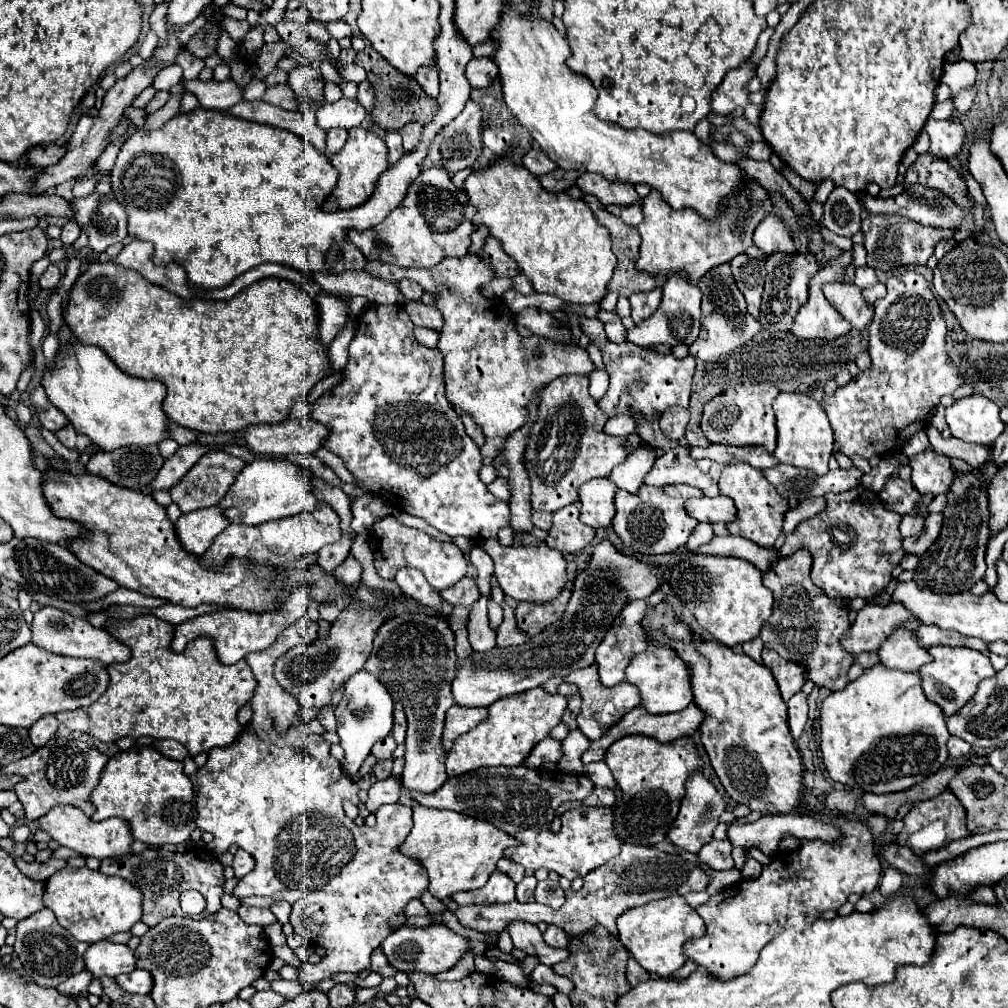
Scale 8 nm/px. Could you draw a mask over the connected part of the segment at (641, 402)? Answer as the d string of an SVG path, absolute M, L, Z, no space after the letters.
M580 319L582 331L590 337L590 341L602 351L604 365L610 375L608 393L598 401L600 409L610 417L628 413L632 417L646 415L646 419L658 417L668 409L668 405L688 407L692 395L692 377L696 369L696 361L692 355L686 359L676 359L674 355L656 353L652 347L640 347L628 341L616 343L610 341L604 333L604 325L600 319Z

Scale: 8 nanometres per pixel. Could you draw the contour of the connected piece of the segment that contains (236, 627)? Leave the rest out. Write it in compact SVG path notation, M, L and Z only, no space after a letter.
M300 585L296 589L292 589L288 595L284 595L282 605L276 611L266 611L266 613L252 613L252 611L240 611L240 609L226 609L226 611L214 611L214 613L206 613L200 617L194 617L190 621L184 621L180 625L176 625L174 631L174 639L172 639L172 651L182 651L190 641L194 641L196 637L208 637L216 651L218 651L218 659L224 665L232 665L240 659L244 659L248 653L252 651L262 651L268 649L278 633L296 623L300 617L306 615L306 609L312 601L312 585Z

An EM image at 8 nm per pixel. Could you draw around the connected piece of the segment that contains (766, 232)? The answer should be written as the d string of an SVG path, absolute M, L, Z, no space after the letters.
M774 213L768 215L754 231L754 245L762 251L776 253L792 253L796 251L796 243L792 241L788 229L784 229L784 223L780 221L780 217L776 217Z

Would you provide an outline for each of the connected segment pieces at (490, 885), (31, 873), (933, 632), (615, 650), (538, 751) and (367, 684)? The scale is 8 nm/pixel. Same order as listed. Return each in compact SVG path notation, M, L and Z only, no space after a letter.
M496 869L496 873L492 873L492 877L488 879L488 883L482 889L474 889L474 891L468 891L468 893L464 893L464 891L456 893L456 895L452 895L452 899L458 905L508 903L508 901L514 899L514 887L516 887L516 883Z
M18 857L16 865L24 875L40 881L40 879L48 879L50 875L54 875L56 871L60 871L68 863L66 863L66 859L54 859L54 857L48 859L46 863L26 863L22 857Z
M920 625L916 629L920 641L926 647L934 647L934 645L952 645L952 647L970 647L982 653L988 653L988 643L982 639L968 639L956 631L942 631L940 627L932 627L932 625Z
M642 599L630 601L596 649L596 665L602 685L614 687L616 683L624 681L626 665L636 653L644 651L646 641L640 621L646 613L646 607L648 605Z
M546 737L544 741L540 741L536 745L536 749L530 753L530 757L524 761L526 767L530 769L538 769L542 763L558 763L562 759L562 743L552 739L552 737Z
M366 669L358 671L344 685L342 701L336 707L336 721L338 721L340 745L346 751L342 769L348 777L354 777L358 773L364 759L370 755L372 745L384 739L392 731L392 707L394 707L394 701L390 693L386 691L386 687L376 677L372 677L372 673L368 673Z

